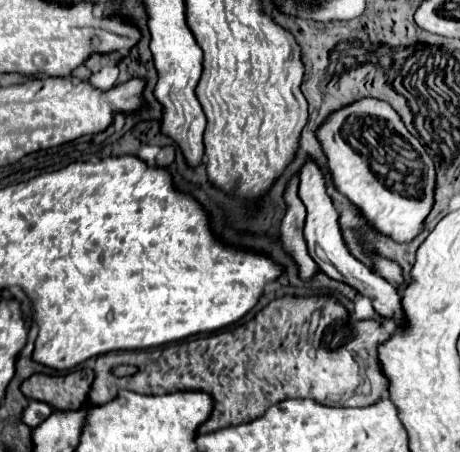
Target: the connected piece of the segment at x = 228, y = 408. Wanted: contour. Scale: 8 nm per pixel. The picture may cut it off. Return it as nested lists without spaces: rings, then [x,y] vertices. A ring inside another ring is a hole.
[[[284,296],[272,300],[262,308],[252,320],[210,334],[208,338],[196,338],[176,346],[164,346],[142,352],[116,352],[108,358],[98,356],[94,362],[94,382],[86,396],[86,402],[100,406],[116,398],[118,390],[132,390],[138,394],[170,394],[170,392],[206,392],[214,398],[214,408],[210,418],[198,426],[196,434],[208,434],[220,428],[238,426],[252,422],[264,414],[272,404],[278,404],[288,398],[310,398],[322,406],[370,406],[378,402],[380,394],[388,390],[388,380],[380,370],[376,348],[388,338],[388,330],[376,320],[362,320],[360,324],[348,324],[348,312],[334,298],[294,298]],[[134,364],[138,372],[134,376],[116,378],[110,374],[112,366]]]

